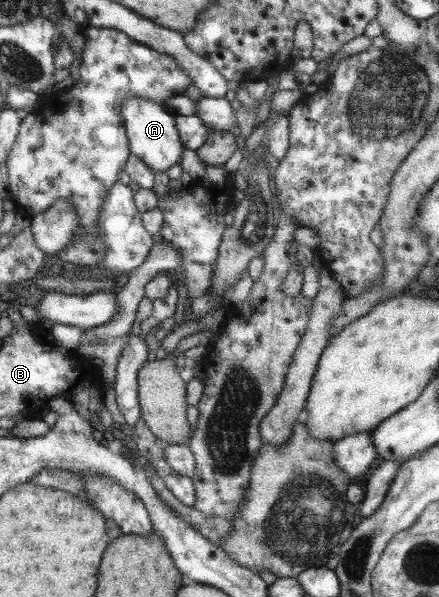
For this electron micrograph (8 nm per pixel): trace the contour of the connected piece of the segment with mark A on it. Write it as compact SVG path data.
M134 96L123 97L118 111L127 133L128 151L138 156L153 172L164 172L177 163L183 144L176 131L175 116L155 101Z

